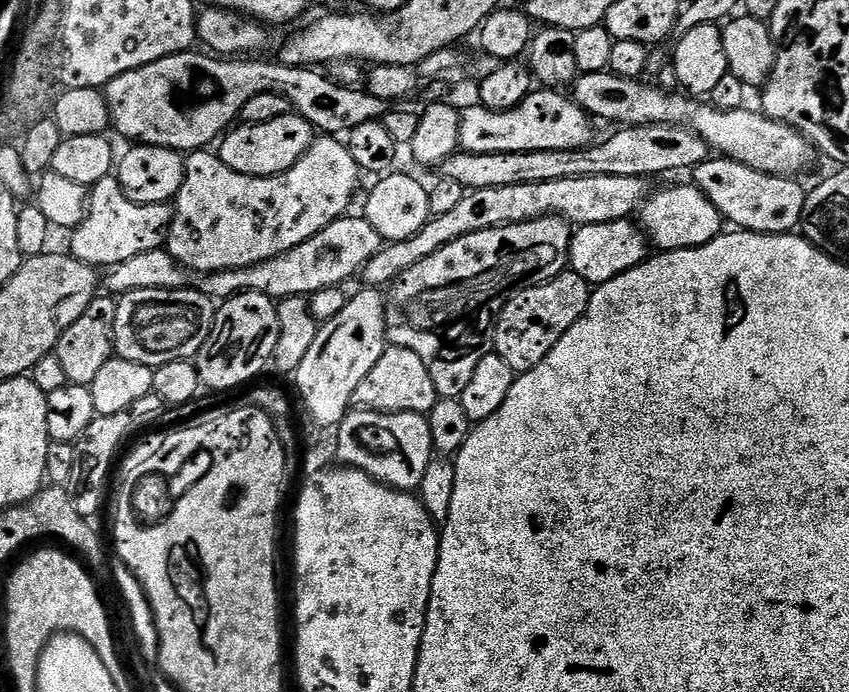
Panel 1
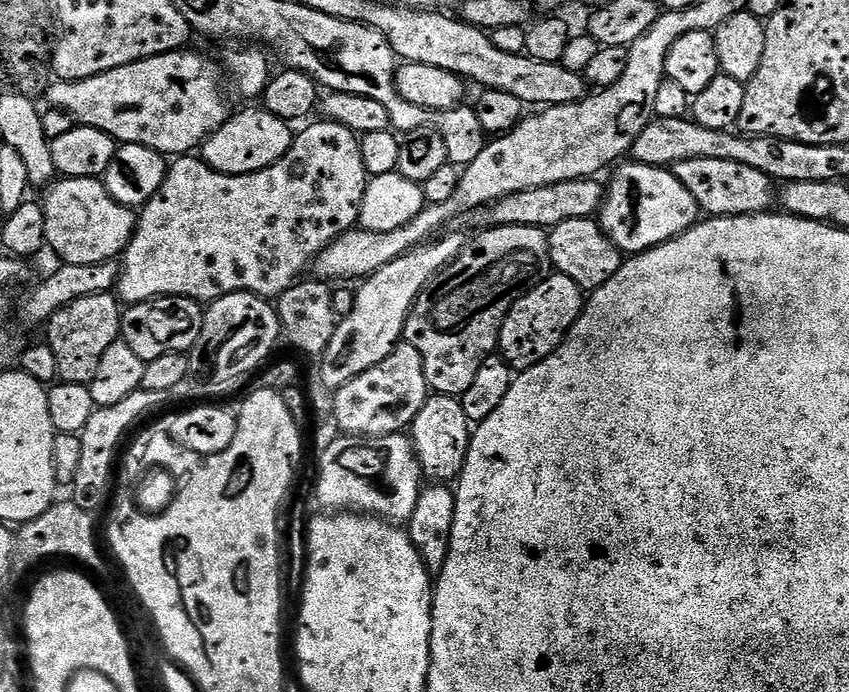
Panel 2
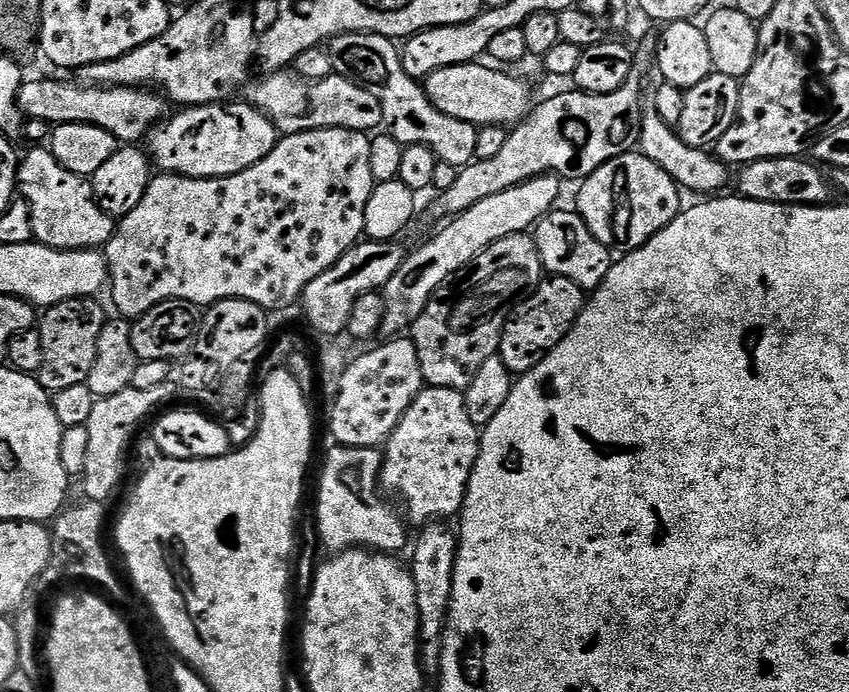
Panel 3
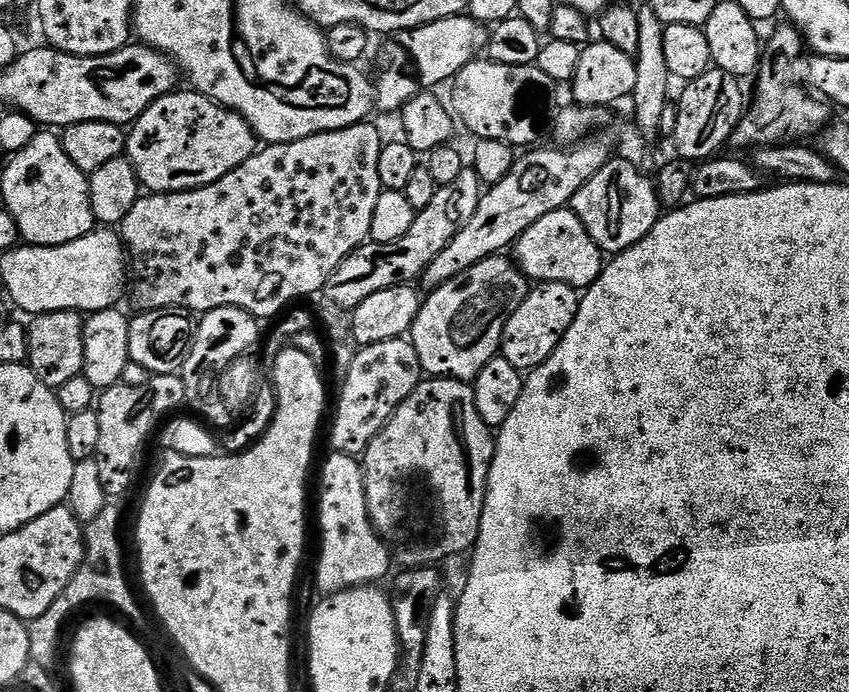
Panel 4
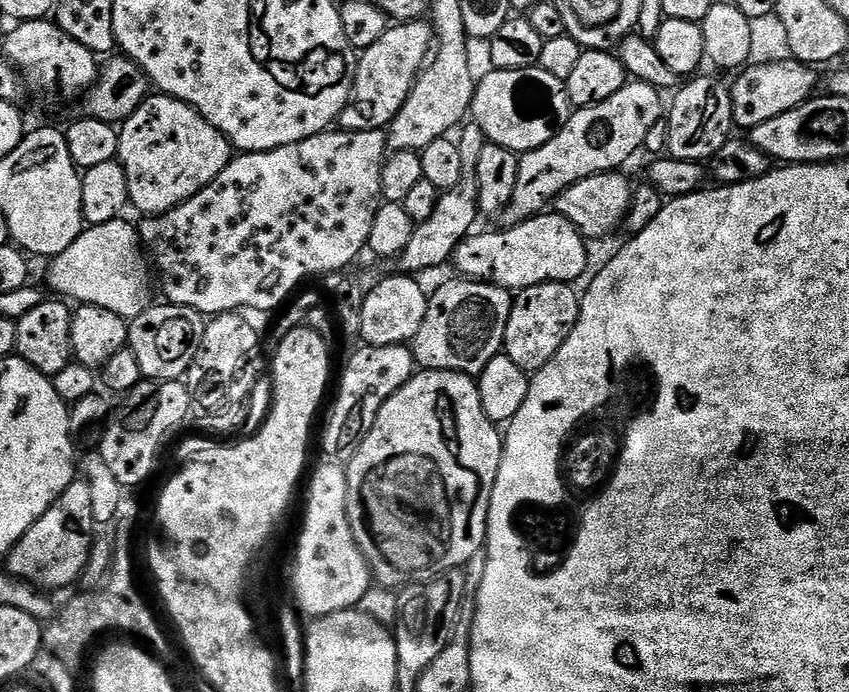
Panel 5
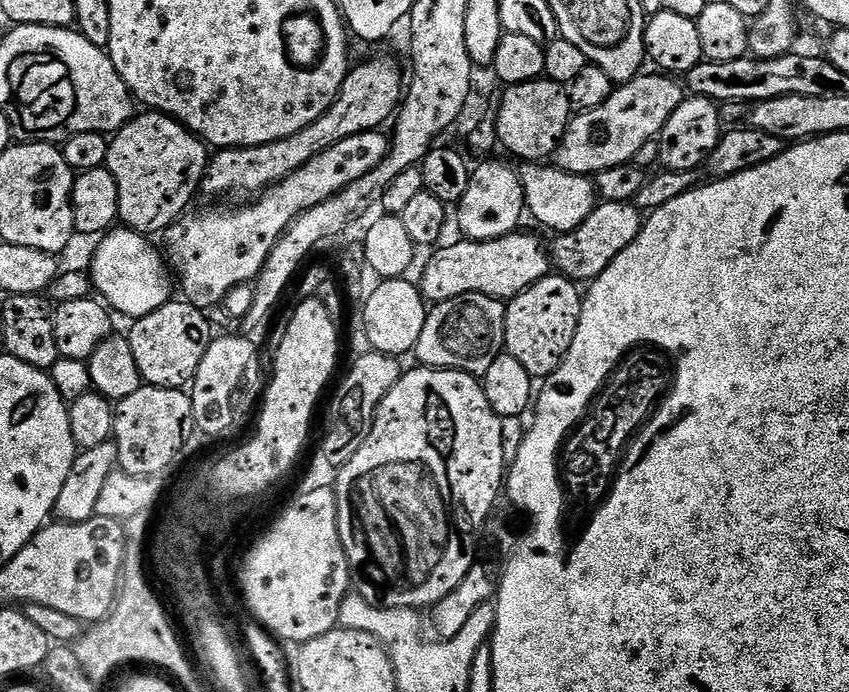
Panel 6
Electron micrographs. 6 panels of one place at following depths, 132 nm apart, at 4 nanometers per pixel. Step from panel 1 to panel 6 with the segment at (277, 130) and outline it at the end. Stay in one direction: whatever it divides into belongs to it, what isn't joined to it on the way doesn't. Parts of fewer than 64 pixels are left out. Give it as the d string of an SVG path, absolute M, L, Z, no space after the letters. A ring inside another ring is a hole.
M151 110L143 114L133 115L111 137L106 166L114 174L114 182L118 182L119 219L135 232L164 234L189 211L188 203L195 198L196 191L201 191L210 148L172 117Z

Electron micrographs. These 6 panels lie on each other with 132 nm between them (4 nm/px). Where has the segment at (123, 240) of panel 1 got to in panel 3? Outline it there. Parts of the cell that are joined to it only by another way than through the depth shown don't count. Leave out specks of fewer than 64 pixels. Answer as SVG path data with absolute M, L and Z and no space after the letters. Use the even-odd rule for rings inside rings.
M36 146L31 150L23 153L20 161L18 192L30 206L35 243L67 252L103 249L116 233L117 221L98 206L91 183L63 168L47 147Z

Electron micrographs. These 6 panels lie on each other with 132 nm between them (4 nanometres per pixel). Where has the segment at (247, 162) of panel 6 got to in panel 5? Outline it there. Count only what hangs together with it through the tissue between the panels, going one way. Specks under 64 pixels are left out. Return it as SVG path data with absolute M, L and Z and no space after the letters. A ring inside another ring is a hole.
M419 19L393 23L374 46L363 49L356 61L356 77L352 83L354 106L342 110L339 127L345 132L387 129L398 110L402 110L421 68L429 59L433 44L431 23Z

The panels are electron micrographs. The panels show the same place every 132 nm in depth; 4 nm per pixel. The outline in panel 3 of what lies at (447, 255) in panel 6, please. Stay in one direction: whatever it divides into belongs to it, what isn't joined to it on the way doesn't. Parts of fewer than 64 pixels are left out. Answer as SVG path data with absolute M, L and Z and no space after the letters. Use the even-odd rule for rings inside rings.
M553 210L541 218L534 229L538 254L544 263L545 273L562 278L570 278L579 288L594 290L606 278L614 263L613 253L586 226L579 212Z

